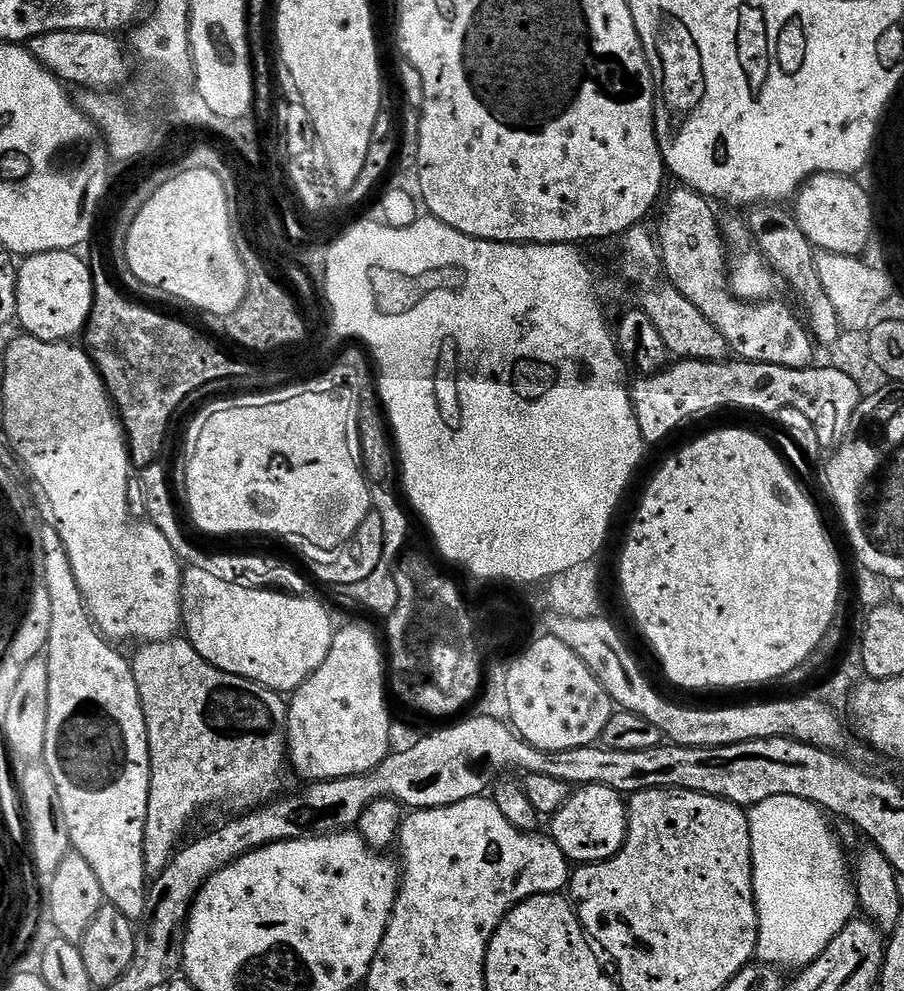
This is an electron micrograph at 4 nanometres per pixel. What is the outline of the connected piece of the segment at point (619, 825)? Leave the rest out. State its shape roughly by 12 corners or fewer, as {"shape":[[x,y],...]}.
{"shape":[[599,782],[551,817],[551,839],[577,865],[624,845],[621,793]]}

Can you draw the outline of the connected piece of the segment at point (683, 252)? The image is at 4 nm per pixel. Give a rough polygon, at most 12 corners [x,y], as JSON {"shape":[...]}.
{"shape":[[665,197],[663,273],[741,361],[804,370],[816,344],[782,302],[720,283],[715,207]]}

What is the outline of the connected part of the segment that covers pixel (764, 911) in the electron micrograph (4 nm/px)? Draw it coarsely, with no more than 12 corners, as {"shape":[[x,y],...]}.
{"shape":[[832,806],[749,807],[755,959],[801,972],[860,910]]}

